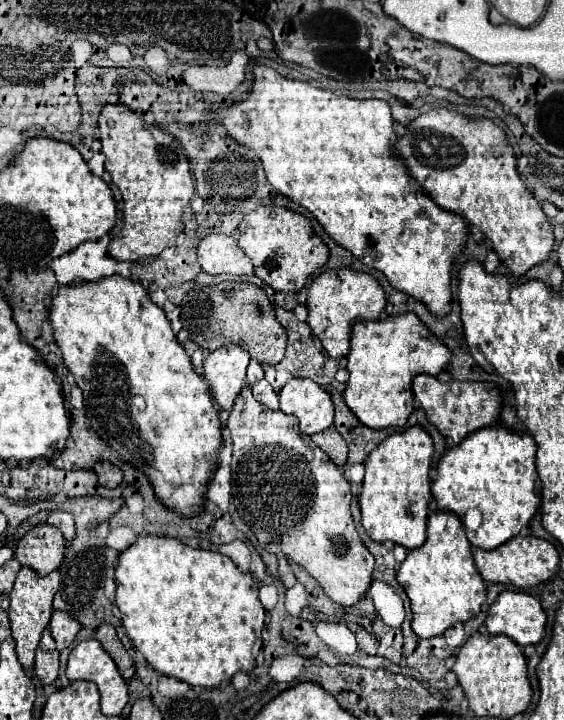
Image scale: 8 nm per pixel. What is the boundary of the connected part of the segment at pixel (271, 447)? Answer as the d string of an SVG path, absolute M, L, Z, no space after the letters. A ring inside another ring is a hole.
M248 385L236 397L226 421L226 429L234 441L232 499L240 517L256 535L260 547L268 553L282 553L284 557L290 557L294 563L302 565L334 603L342 607L356 605L372 585L374 557L364 547L352 523L350 483L344 479L332 459L318 449L310 437L298 431L298 419L294 415L286 415L280 409L272 411L256 403Z

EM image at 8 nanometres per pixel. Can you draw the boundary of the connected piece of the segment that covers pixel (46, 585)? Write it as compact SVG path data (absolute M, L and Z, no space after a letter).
M22 567L18 571L18 577L16 577L12 593L10 593L10 627L12 627L12 637L16 641L16 653L18 653L18 659L24 669L34 665L34 653L36 653L36 647L38 647L44 627L50 623L52 599L58 591L58 585L60 585L58 571L52 571L46 577L38 575L30 567Z

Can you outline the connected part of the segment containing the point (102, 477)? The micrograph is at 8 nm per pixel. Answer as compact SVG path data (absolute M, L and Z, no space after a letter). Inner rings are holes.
M102 461L100 463L100 471L98 471L98 481L104 485L104 487L108 487L108 489L114 489L114 487L118 487L120 483L122 483L122 471L114 465L114 463L110 463L110 461Z

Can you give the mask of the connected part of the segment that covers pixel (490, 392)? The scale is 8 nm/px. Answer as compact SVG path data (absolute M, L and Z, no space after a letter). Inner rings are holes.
M418 375L412 381L414 399L422 405L426 417L436 425L436 429L460 443L468 433L490 427L498 423L502 411L502 395L494 383L480 383L480 381L440 381L432 375Z

